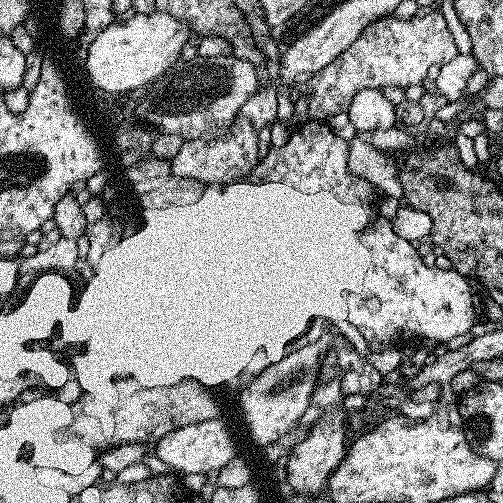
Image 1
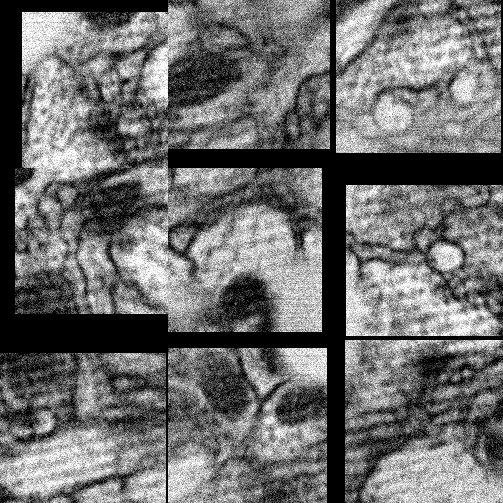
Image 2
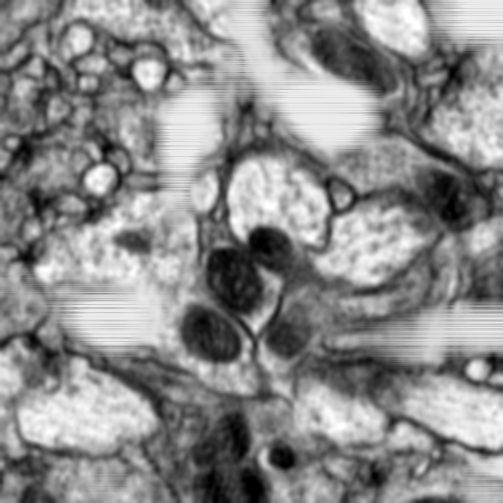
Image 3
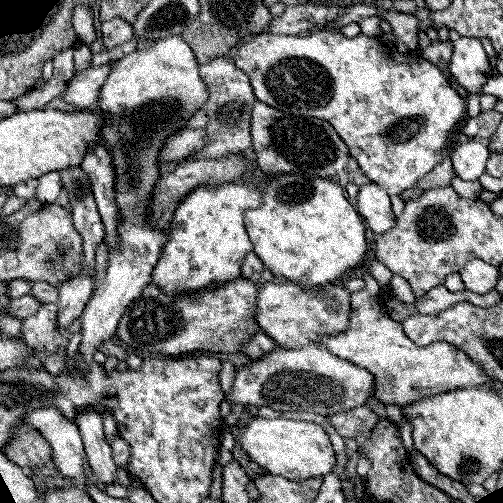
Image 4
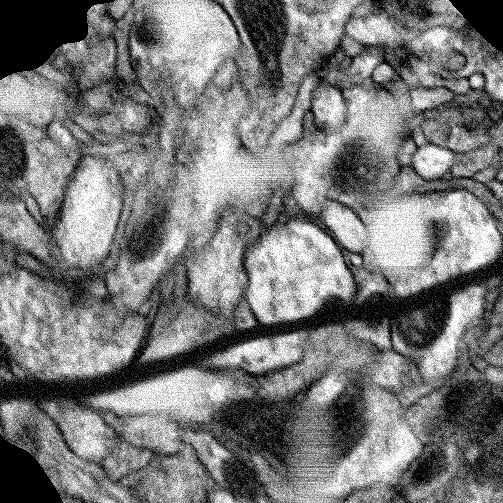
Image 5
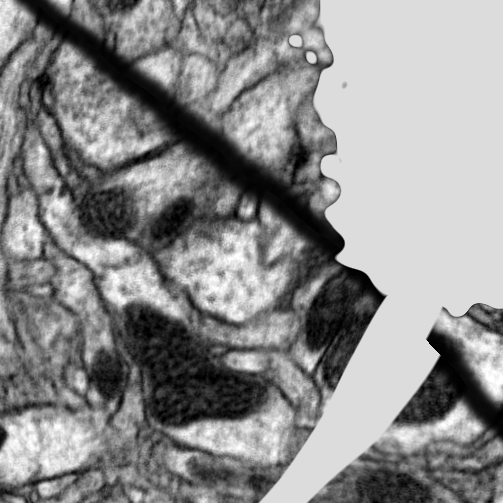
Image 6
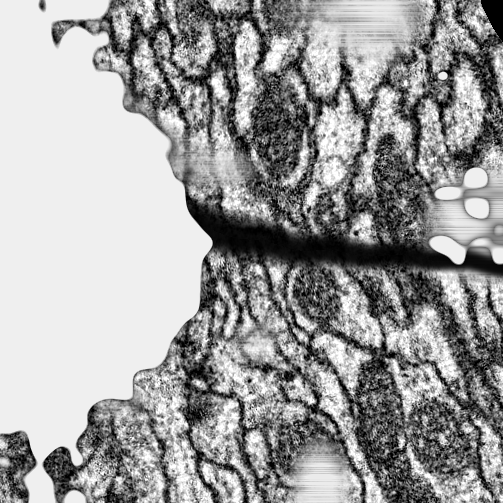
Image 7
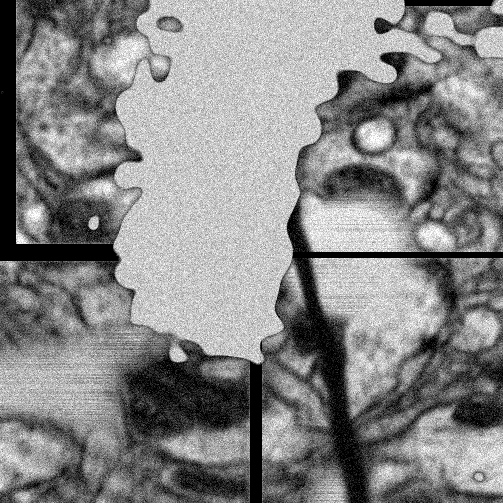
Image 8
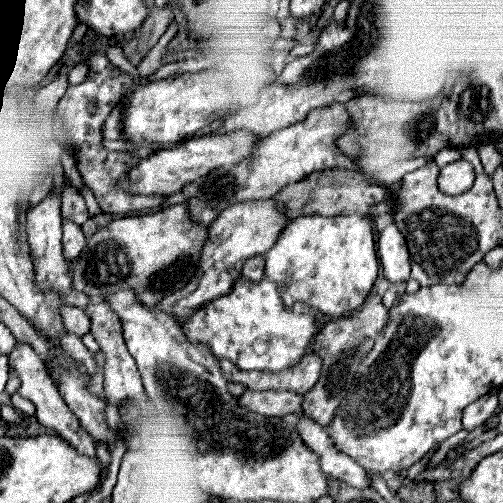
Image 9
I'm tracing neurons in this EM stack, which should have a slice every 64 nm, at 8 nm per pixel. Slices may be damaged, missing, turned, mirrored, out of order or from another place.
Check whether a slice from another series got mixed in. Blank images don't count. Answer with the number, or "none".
7

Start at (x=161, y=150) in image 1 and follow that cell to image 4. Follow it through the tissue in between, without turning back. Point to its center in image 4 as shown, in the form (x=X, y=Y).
(x=259, y=345)

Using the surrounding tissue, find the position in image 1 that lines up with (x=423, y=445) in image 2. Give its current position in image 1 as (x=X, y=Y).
(x=403, y=425)

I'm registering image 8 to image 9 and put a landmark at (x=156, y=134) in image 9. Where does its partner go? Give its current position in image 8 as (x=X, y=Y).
(x=110, y=92)

